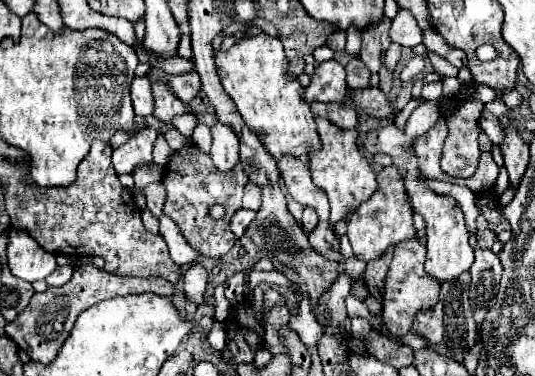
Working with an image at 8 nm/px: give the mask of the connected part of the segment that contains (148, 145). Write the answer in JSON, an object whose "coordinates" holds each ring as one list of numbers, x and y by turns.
{"coordinates":[[146,127,140,131,136,137,126,141,122,147,114,149,112,153,112,165,118,175,122,173,132,173,134,165,138,163,148,163,152,161,152,147,158,137,158,131,152,127]]}

